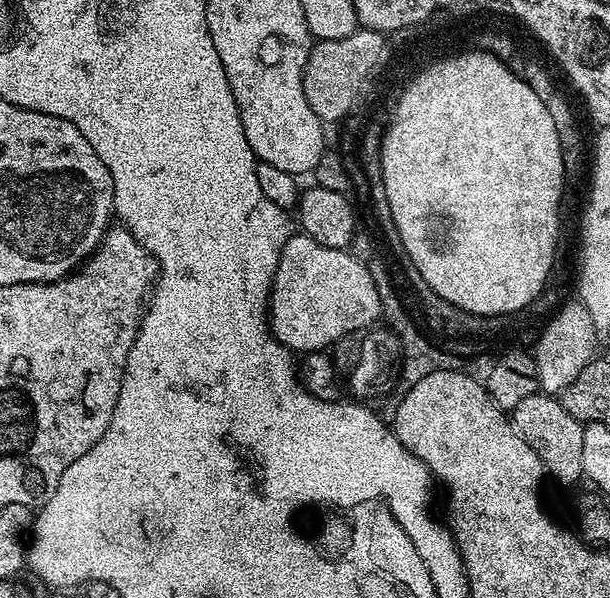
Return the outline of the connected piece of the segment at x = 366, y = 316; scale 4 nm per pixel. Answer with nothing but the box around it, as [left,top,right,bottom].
[268,234,381,354]

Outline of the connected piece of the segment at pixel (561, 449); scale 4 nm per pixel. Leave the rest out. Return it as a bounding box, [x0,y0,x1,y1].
[510,390,584,484]

